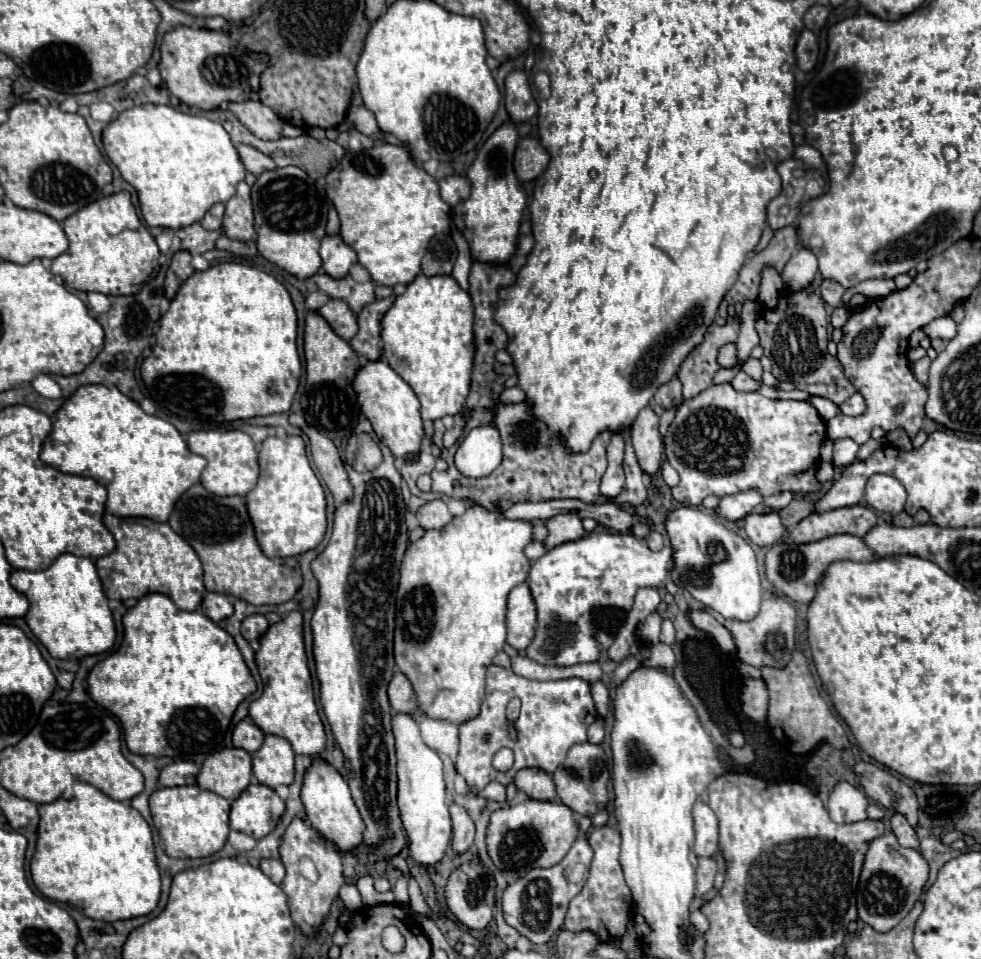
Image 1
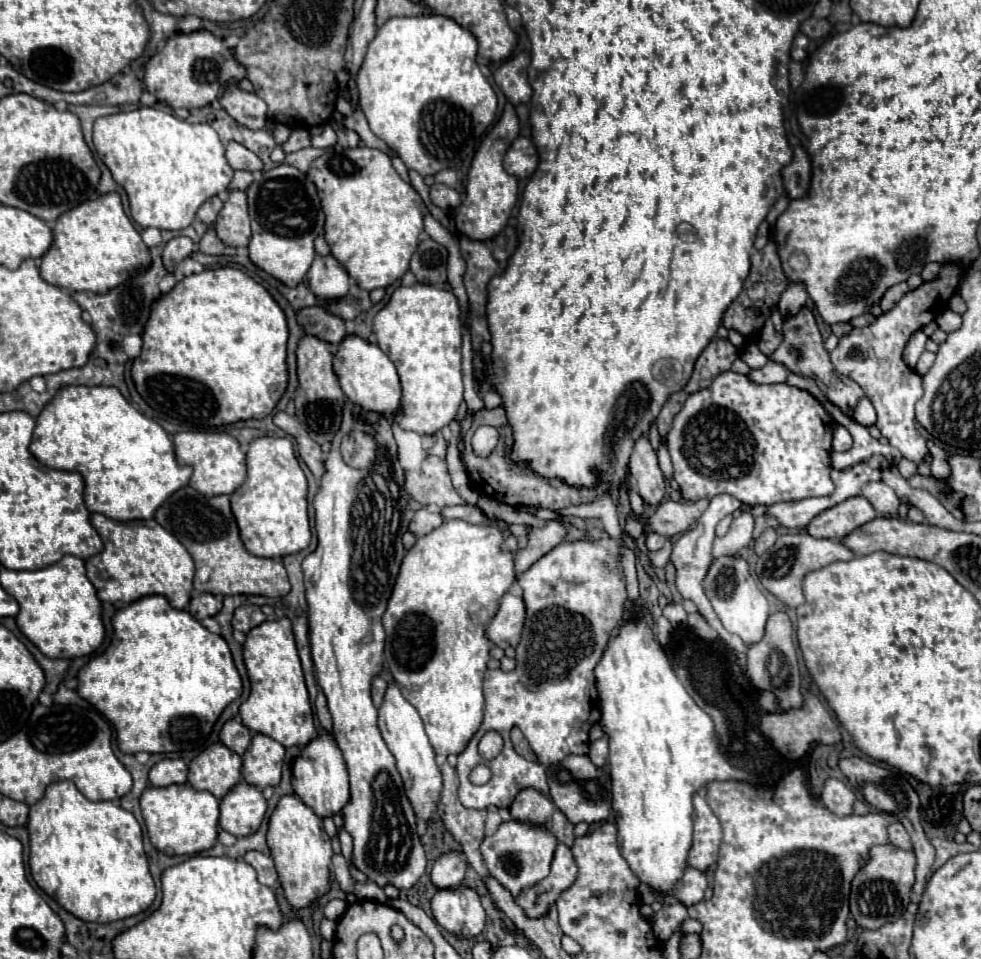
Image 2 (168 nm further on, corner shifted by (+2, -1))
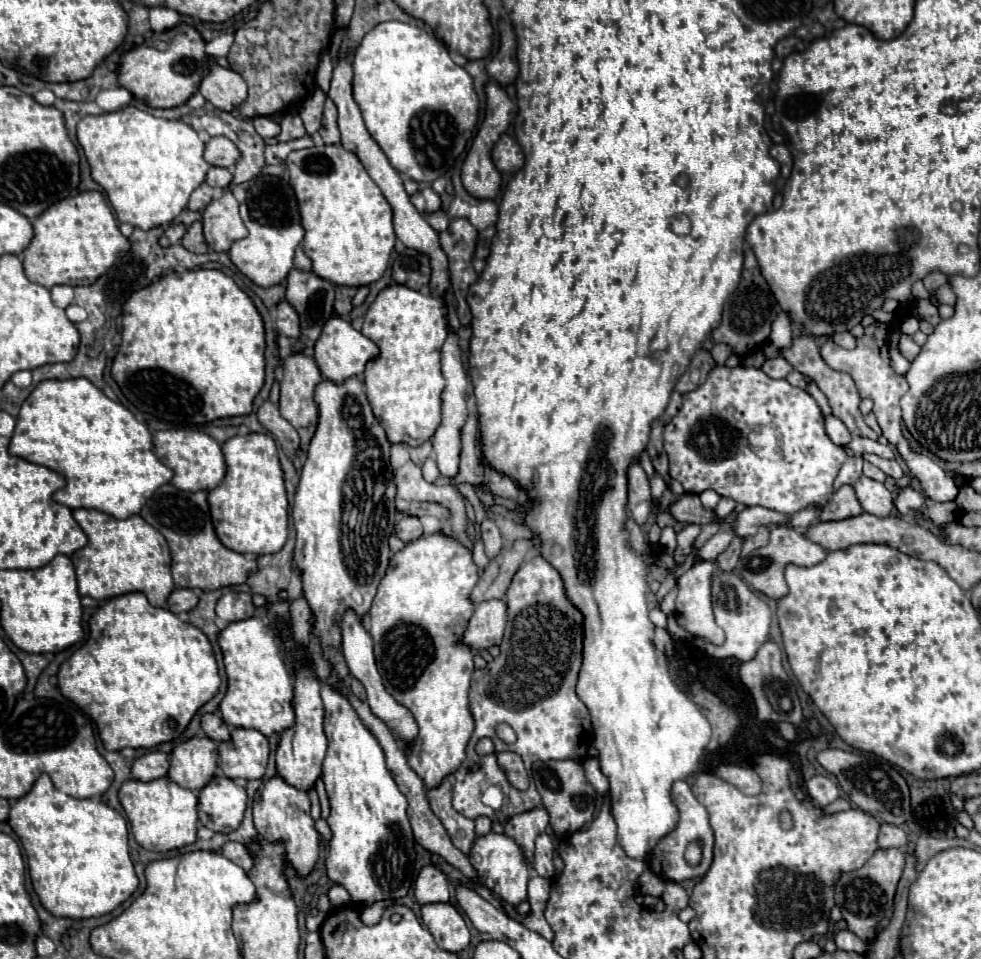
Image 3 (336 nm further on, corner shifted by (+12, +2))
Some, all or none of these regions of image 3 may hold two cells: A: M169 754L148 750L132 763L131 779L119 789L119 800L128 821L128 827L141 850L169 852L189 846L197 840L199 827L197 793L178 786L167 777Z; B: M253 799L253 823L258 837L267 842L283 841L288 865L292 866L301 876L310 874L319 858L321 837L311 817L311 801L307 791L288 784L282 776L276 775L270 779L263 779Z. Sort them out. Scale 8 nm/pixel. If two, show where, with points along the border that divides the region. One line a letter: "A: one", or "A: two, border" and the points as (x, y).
A: two, border (166, 777), (156, 777), (148, 781), (131, 779)
B: one

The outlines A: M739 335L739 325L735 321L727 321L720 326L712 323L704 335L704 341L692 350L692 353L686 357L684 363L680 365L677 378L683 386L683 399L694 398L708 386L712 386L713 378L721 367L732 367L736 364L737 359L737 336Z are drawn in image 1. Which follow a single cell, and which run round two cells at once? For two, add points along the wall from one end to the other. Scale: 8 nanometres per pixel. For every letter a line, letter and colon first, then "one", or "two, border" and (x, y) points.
A: two, border (735, 343), (728, 342), (718, 351), (716, 360), (721, 366)

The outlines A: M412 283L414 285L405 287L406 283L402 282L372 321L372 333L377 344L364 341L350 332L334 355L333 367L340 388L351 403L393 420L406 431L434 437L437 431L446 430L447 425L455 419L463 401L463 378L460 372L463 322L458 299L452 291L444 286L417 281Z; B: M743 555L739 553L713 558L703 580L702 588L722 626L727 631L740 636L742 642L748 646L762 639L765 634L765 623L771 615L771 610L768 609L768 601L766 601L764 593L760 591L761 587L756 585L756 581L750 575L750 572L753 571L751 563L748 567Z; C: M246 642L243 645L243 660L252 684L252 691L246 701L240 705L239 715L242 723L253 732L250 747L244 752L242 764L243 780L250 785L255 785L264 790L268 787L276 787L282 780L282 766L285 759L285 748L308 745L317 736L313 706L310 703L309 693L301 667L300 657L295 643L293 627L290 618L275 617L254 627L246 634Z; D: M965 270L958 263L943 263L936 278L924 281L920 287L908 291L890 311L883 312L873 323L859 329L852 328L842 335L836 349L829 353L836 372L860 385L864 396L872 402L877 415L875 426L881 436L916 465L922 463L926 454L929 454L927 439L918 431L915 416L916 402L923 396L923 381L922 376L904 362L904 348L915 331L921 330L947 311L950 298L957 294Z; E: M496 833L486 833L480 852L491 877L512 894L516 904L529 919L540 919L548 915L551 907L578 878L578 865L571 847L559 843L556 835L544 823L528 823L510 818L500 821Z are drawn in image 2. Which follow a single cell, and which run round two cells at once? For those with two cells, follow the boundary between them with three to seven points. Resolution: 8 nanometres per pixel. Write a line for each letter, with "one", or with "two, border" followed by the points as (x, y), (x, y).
A: two, border (377, 343), (395, 367), (401, 386), (401, 409), (395, 415), (394, 420)
B: one
C: two, border (253, 734), (257, 732), (267, 734), (285, 747)
D: one
E: two, border (559, 843), (555, 849), (548, 874), (513, 896)

